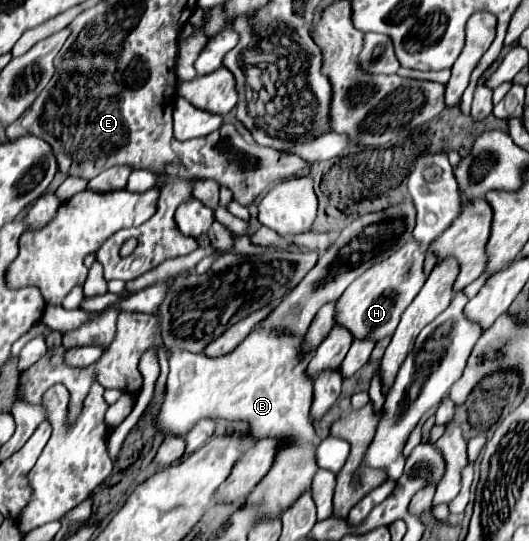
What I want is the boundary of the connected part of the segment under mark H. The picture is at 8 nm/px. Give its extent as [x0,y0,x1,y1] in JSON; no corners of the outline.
[336,238,424,340]

